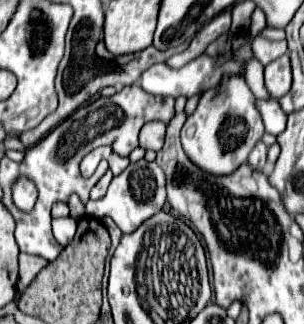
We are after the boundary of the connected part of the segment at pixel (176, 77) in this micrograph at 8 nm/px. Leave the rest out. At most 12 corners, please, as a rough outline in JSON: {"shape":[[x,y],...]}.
{"shape":[[251,47],[217,67],[215,57],[197,57],[181,69],[157,63],[139,85],[151,95],[185,95],[241,75]]}

